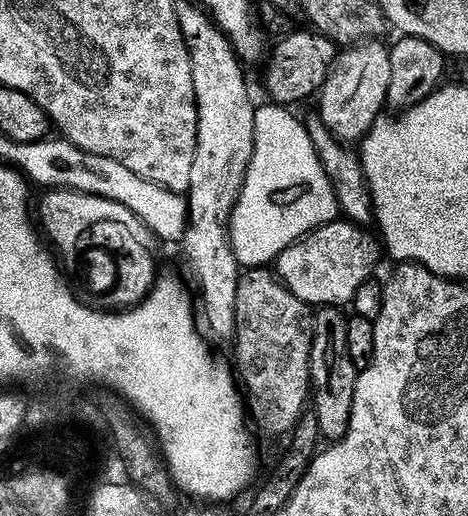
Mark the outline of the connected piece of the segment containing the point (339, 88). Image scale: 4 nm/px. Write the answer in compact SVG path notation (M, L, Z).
M370 39L357 42L355 45L346 46L333 62L333 67L328 73L327 79L321 85L317 100L319 109L317 115L323 119L323 123L330 129L334 137L343 143L358 142L365 136L367 130L373 125L376 117L382 112L381 107L386 106L386 98L390 78L389 50L386 44L379 39Z

